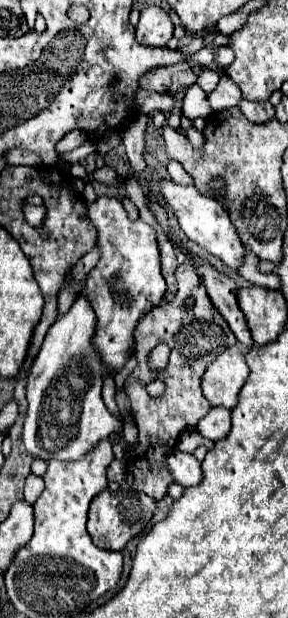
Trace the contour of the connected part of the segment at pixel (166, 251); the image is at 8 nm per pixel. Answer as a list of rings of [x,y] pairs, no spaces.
[[[157,229],[159,233],[159,249],[161,249],[161,269],[163,269],[163,277],[167,281],[167,291],[165,291],[165,299],[171,301],[175,299],[175,267],[177,267],[177,259],[175,259],[175,245],[169,241],[167,233],[163,229]]]

